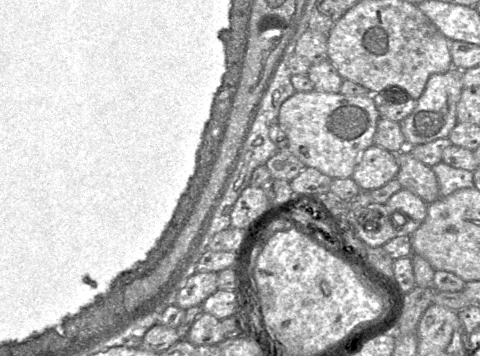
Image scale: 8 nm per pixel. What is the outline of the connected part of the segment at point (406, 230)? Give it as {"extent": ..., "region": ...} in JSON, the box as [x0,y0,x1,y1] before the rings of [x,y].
{"extent":[385,188,428,236],"region":[[[402,188],[391,196],[385,206],[389,214],[401,212],[406,217],[403,227],[397,228],[397,235],[411,236],[426,218],[428,204],[411,191]]]}

